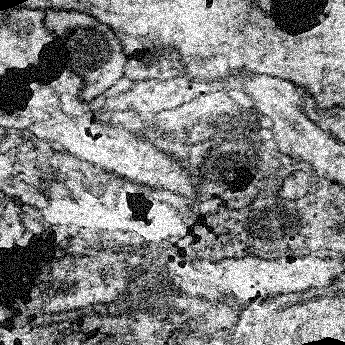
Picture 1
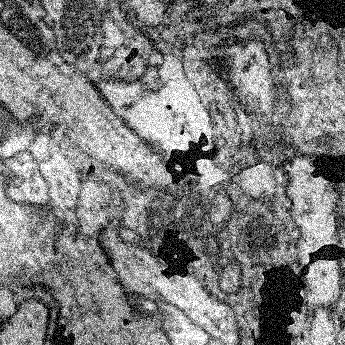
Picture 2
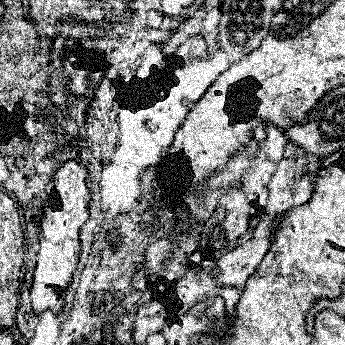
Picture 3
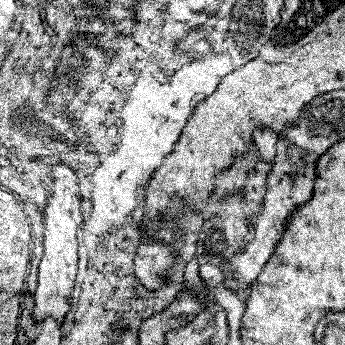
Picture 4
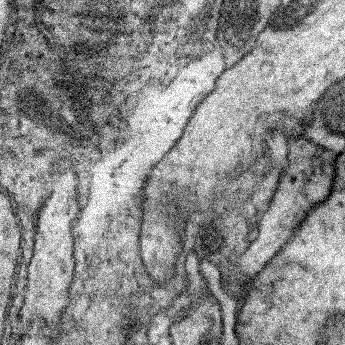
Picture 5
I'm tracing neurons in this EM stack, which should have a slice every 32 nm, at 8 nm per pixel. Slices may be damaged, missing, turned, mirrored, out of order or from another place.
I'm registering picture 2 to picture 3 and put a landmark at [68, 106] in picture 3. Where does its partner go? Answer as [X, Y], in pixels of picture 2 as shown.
[265, 116]

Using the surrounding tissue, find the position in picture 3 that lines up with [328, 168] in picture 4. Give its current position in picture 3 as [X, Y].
[334, 173]

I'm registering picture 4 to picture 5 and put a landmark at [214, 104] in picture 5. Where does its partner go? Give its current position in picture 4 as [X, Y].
[213, 106]

